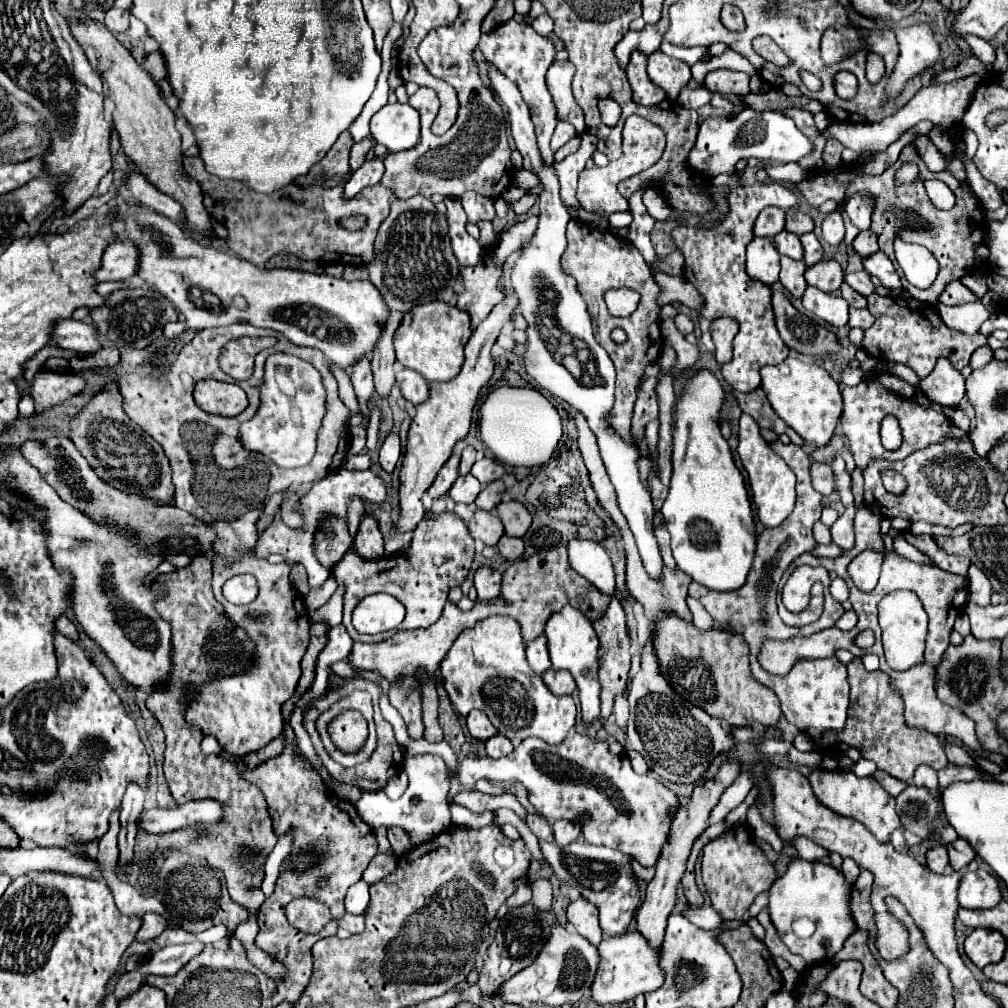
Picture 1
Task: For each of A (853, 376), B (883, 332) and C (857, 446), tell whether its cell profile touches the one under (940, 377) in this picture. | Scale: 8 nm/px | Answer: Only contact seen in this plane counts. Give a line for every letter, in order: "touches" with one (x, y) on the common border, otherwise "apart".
A: apart
B: touches (935, 365)
C: touches (929, 398)

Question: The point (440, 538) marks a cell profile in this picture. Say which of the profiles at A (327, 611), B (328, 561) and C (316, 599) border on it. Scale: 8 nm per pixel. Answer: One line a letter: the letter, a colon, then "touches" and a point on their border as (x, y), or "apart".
A: touches (342, 602)
B: touches (341, 558)
C: touches (335, 579)

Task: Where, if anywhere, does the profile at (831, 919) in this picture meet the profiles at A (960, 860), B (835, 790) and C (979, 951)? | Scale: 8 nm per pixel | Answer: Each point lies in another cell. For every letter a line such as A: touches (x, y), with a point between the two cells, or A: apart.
A: apart
B: apart
C: apart

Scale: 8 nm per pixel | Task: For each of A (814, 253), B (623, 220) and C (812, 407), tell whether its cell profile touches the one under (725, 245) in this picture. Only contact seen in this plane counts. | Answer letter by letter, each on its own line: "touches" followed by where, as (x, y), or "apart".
A: apart
B: apart
C: touches (770, 364)

